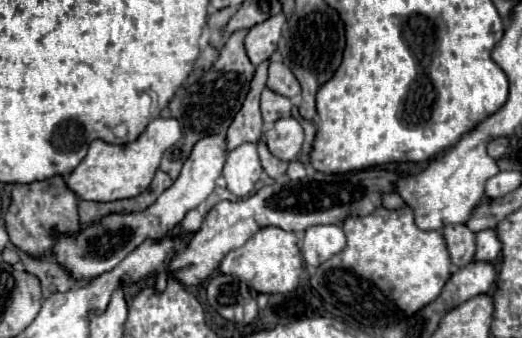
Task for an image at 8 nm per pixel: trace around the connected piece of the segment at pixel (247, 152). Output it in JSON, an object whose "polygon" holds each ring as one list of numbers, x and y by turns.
{"polygon":[[242,143,240,147,236,147,234,151,230,151,226,155,226,163,224,163,224,171,222,177,226,179,226,187,230,193,234,193,236,197,246,197,254,191,256,181,262,177,262,165,260,165,260,157,256,151,254,143]]}

